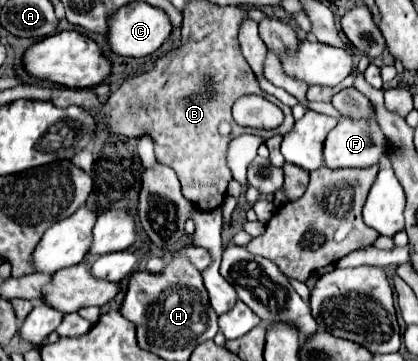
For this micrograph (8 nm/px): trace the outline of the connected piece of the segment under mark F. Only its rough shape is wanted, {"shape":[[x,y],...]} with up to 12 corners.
{"shape":[[342,118],[324,166],[368,168],[388,158],[380,128]]}

